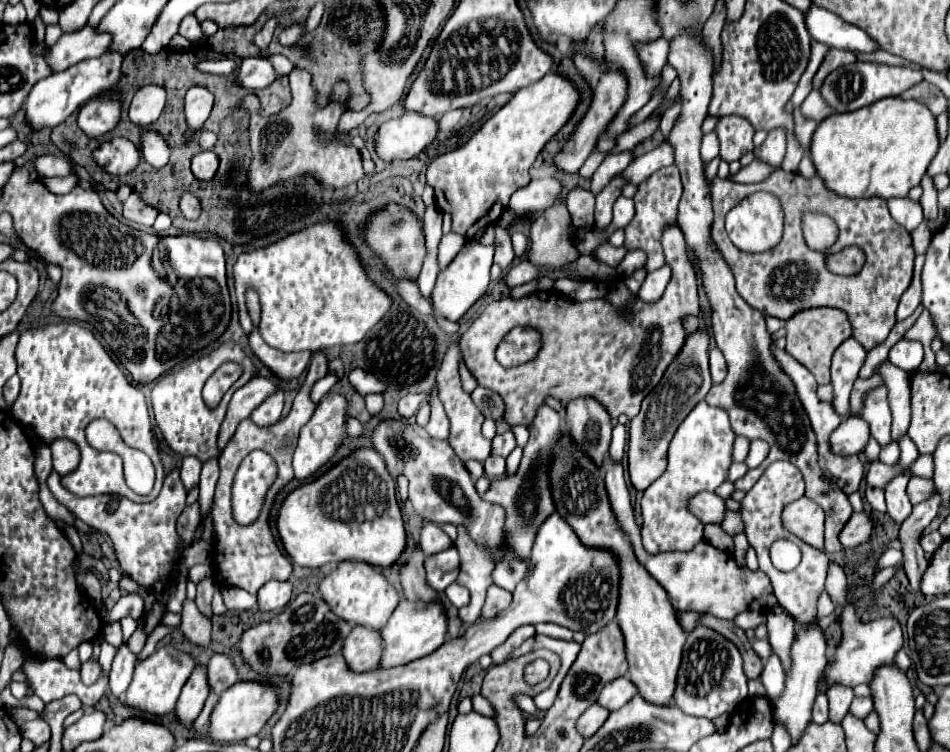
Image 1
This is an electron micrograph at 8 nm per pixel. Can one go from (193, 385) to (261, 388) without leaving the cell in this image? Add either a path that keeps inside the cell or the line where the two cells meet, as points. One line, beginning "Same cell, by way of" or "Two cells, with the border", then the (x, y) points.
Two cells, with the border (222, 450), (220, 450), (218, 440), (221, 425), (226, 419), (229, 403), (233, 395), (258, 374)

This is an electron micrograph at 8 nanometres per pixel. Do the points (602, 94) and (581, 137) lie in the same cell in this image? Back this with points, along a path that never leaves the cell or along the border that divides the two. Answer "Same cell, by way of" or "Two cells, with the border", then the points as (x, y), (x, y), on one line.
Same cell, by way of (591, 116)

